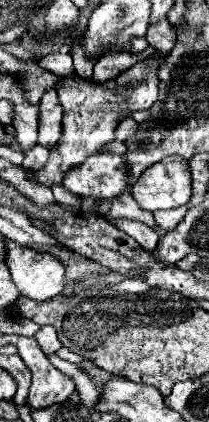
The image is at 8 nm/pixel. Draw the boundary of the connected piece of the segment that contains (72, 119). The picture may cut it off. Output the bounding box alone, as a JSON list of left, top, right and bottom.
[36,58,164,186]

